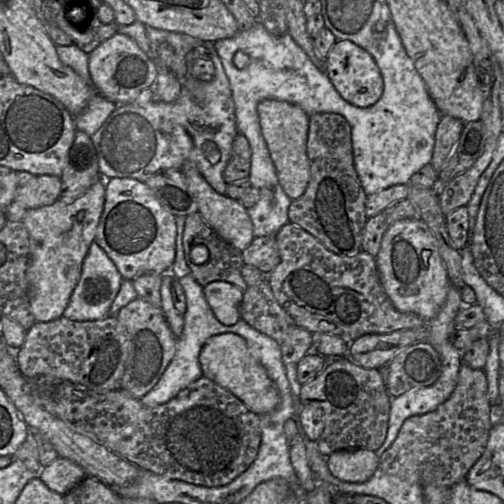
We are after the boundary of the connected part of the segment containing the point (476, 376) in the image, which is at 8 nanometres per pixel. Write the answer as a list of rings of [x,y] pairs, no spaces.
[[[463,364],[456,388],[434,411],[406,419],[392,445],[380,456],[381,468],[389,475],[413,484],[450,487],[465,481],[474,464],[484,454],[490,430],[496,422],[487,396],[487,379],[482,369]]]

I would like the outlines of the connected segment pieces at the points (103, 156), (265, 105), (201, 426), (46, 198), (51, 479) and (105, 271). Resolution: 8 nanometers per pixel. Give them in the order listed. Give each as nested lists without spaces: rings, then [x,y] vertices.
[[[222,64],[214,66],[216,76],[212,81],[189,79],[186,89],[182,87],[178,99],[171,103],[153,100],[142,105],[116,105],[95,93],[86,108],[74,116],[74,124],[77,131],[91,137],[100,176],[145,182],[160,170],[181,169],[189,161],[217,193],[226,195],[228,184],[224,171],[232,157],[233,141],[238,131],[228,77]]]
[[[275,99],[259,102],[257,112],[279,183],[293,201],[297,200],[305,193],[310,179],[310,162],[307,156],[309,115],[295,104]]]
[[[35,376],[25,378],[25,380],[29,392],[33,397],[35,403],[37,403],[47,412],[58,417],[71,428],[74,428],[83,433],[88,433],[88,435],[95,436],[100,443],[105,445],[113,452],[119,454],[122,458],[139,467],[140,469],[153,472],[168,479],[179,480],[182,482],[203,487],[221,487],[232,482],[240,474],[246,471],[256,459],[259,451],[262,439],[260,416],[249,410],[247,406],[230,391],[226,390],[225,388],[221,387],[216,382],[210,380],[205,376],[202,376],[201,378],[181,390],[173,399],[171,399],[167,403],[156,407],[147,407],[142,404],[138,399],[130,396],[127,393],[124,393],[123,391],[96,392],[86,388],[83,385],[54,376]]]
[[[35,176],[25,186],[18,187],[15,201],[26,210],[49,206],[60,198],[61,186],[59,177]]]
[[[58,457],[43,467],[36,477],[39,477],[49,489],[64,495],[87,476],[85,471],[73,461]]]
[[[93,242],[83,261],[79,281],[62,316],[74,321],[103,320],[111,316],[110,308],[123,280],[122,275],[106,252]]]

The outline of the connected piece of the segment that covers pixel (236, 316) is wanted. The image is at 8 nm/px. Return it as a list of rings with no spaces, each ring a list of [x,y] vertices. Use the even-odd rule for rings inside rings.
[[[215,281],[203,287],[205,298],[215,317],[224,325],[232,326],[242,320],[240,305],[244,291],[224,281]]]

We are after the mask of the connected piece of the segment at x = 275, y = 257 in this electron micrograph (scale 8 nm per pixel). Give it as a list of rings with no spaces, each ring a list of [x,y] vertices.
[[[275,234],[255,238],[241,252],[245,265],[252,265],[264,274],[269,274],[280,262]]]

